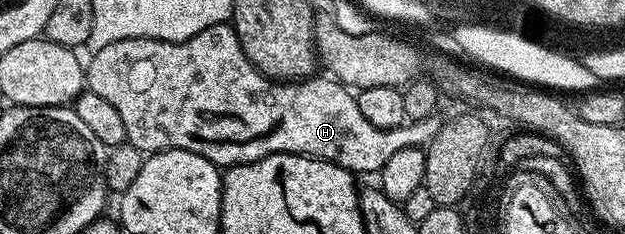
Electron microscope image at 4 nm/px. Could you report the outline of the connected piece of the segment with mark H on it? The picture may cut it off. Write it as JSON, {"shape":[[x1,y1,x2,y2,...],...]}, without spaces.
{"shape":[[229,23,207,27,207,31,199,31,199,35,195,35,186,41,160,41,150,37,123,39,96,50,92,56,93,58,87,61,88,92,95,95,103,95,103,99,107,99,107,103,112,103,115,106,115,111,119,111,120,117,123,118,123,127,127,127,126,142,134,145,136,149,141,150,146,155,162,153,165,149,182,149,183,151,191,151,195,155,203,155,203,159,207,159,212,165,228,167,230,165,246,165,276,153,299,153,306,157,320,157,322,161,334,161,336,165,348,169,354,175,360,175,360,173,373,173,373,175,377,175,380,174,383,163,387,163,387,159,391,159,391,155,396,155,397,152,403,151,407,147,428,146,430,139,439,132,443,124,442,118,434,115,427,119,419,119,418,121,409,121,404,125,396,125,394,129,380,129,375,127,375,123,371,123,363,116,363,111,359,111,359,103,356,96,332,76,324,75,325,77,320,77,320,75,314,75,306,77,304,81,272,81,269,77,264,77,249,62,243,47,239,43,237,32,234,31,232,24]]}

